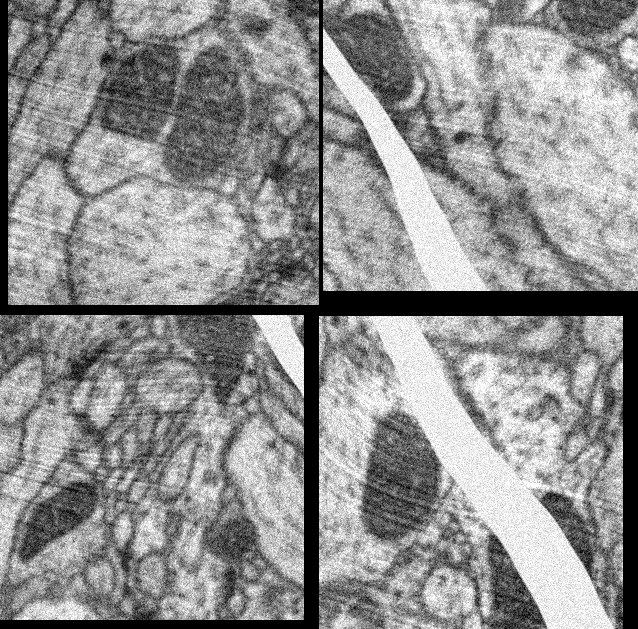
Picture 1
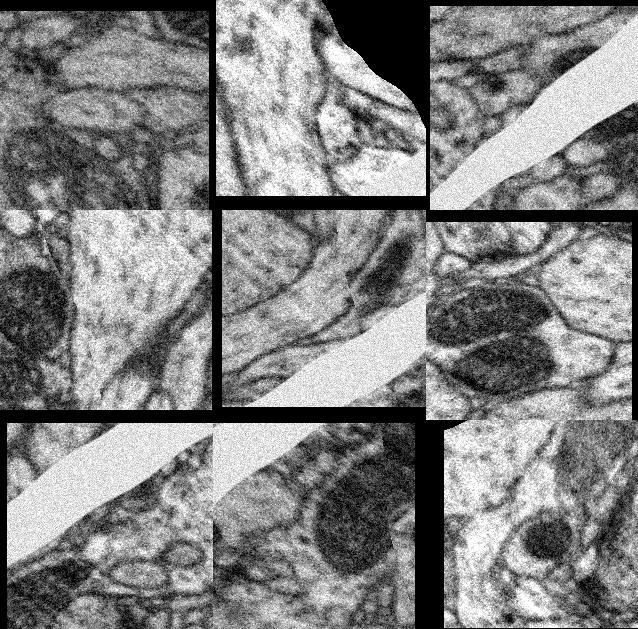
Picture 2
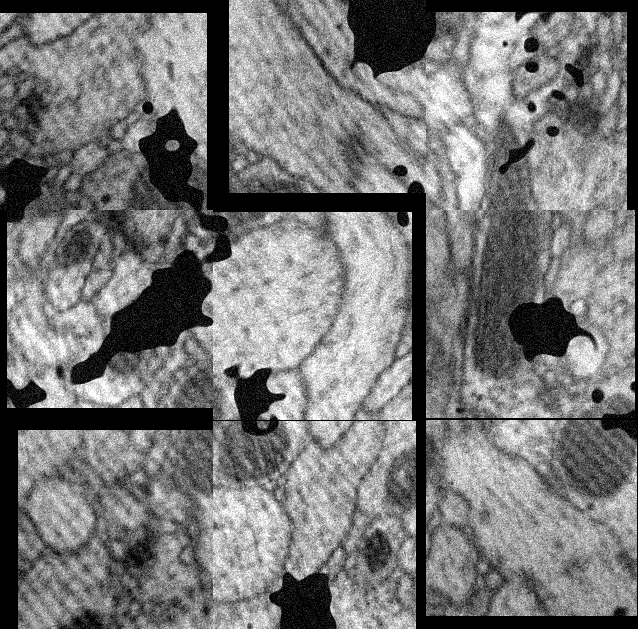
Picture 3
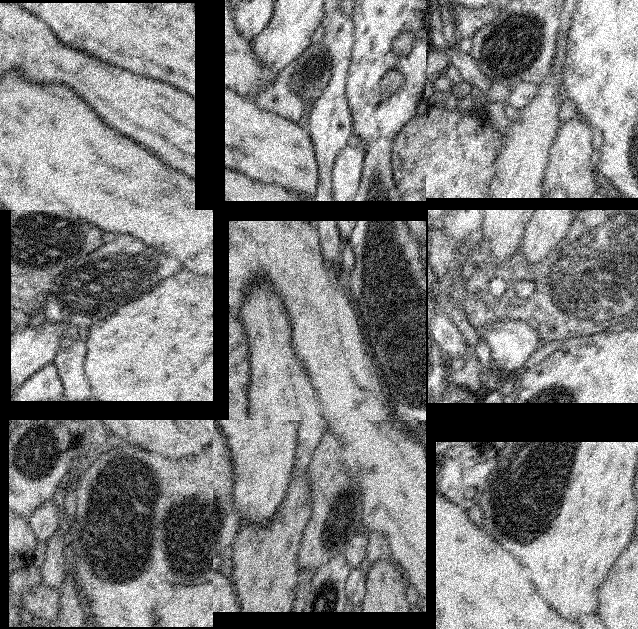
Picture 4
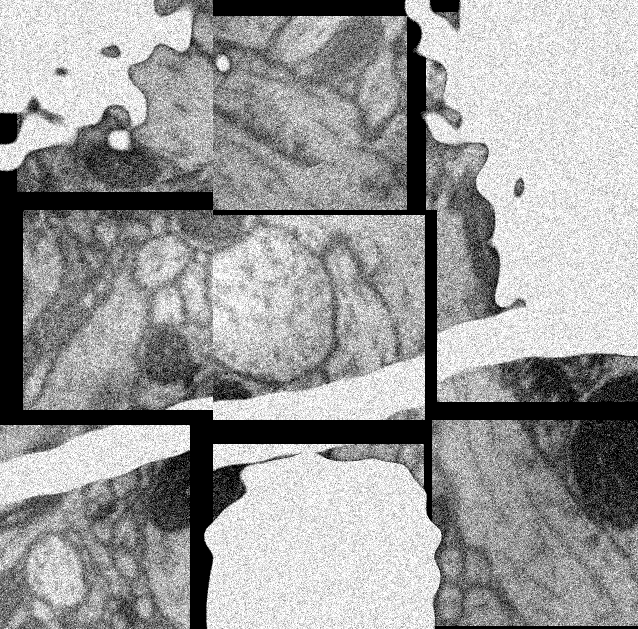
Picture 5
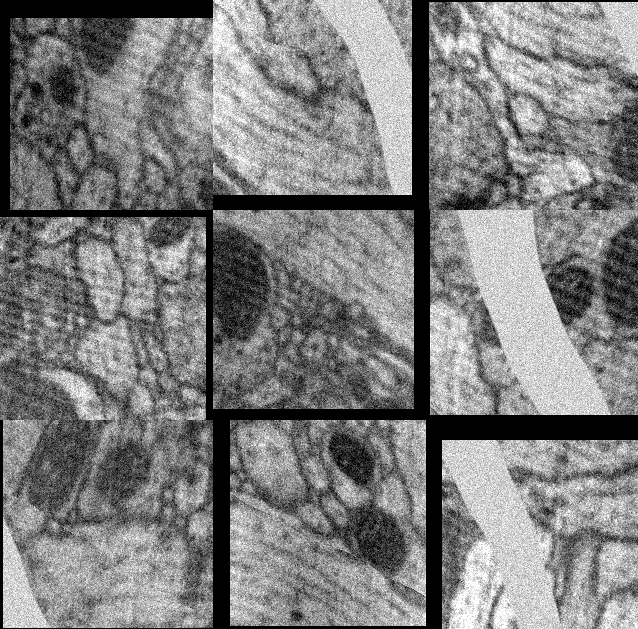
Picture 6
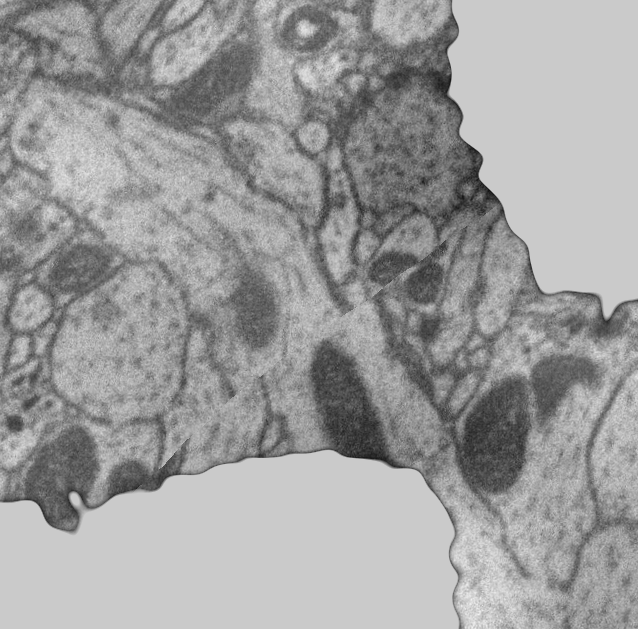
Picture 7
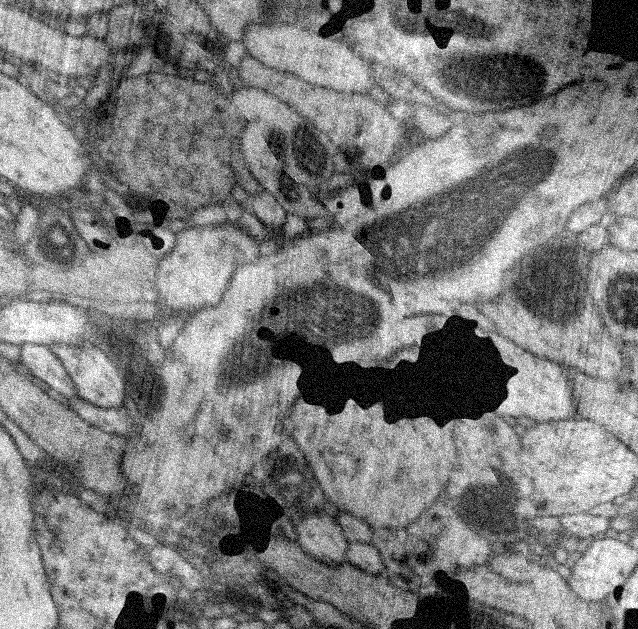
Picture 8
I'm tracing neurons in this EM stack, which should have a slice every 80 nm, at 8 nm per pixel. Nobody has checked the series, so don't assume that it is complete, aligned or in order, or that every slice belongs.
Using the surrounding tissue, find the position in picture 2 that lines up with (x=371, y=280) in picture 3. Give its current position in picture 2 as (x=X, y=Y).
(x=284, y=308)

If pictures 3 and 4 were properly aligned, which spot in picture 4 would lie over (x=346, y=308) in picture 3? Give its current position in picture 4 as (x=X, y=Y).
(x=256, y=373)

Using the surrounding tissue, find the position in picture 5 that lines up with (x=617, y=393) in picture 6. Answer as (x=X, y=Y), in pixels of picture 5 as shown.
(x=262, y=330)

